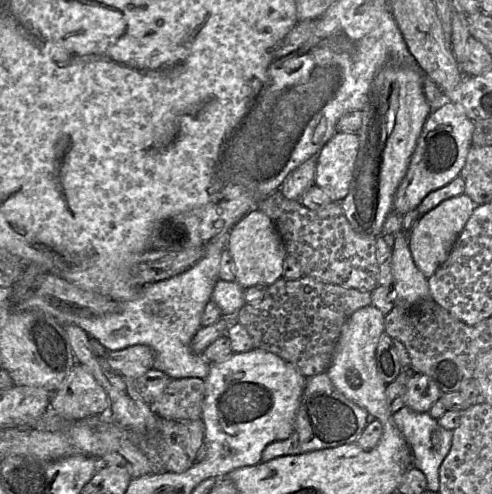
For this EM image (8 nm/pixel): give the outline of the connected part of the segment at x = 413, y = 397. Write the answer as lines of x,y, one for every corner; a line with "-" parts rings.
413,373
407,382
404,405
415,412
428,412
440,396
438,386
430,377

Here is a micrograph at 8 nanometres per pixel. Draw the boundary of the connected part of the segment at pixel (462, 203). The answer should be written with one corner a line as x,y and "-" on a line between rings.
464,193
439,203
436,207
420,216
408,236
408,247
417,268
426,279
446,260
448,254
465,226
476,205

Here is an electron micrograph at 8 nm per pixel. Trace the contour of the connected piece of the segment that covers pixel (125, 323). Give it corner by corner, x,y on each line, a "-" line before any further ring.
222,232
205,244
202,258
191,268
169,279
157,281
141,288
138,295
111,313
93,315
63,304
53,305
44,297
28,297
21,308
38,307
53,316
62,326
70,324
81,327
107,351
119,351
135,345
146,345
154,350
153,369
160,370
172,379
195,377
205,379
209,365
202,354
191,349
191,341
201,328
201,318
206,304
219,279
222,253
227,250
228,232

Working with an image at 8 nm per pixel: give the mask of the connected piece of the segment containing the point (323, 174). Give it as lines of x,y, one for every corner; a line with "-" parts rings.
336,132
317,155
315,185
332,201
339,203
349,191
358,146
357,133

